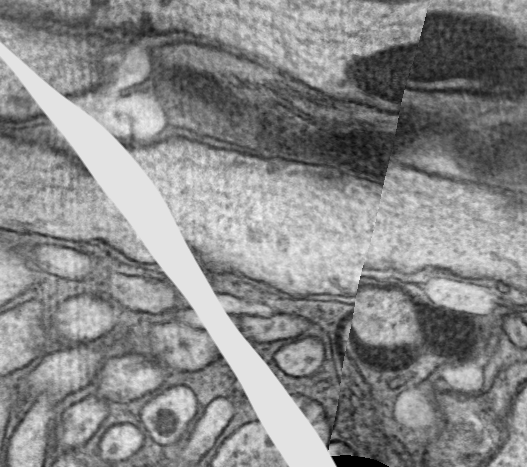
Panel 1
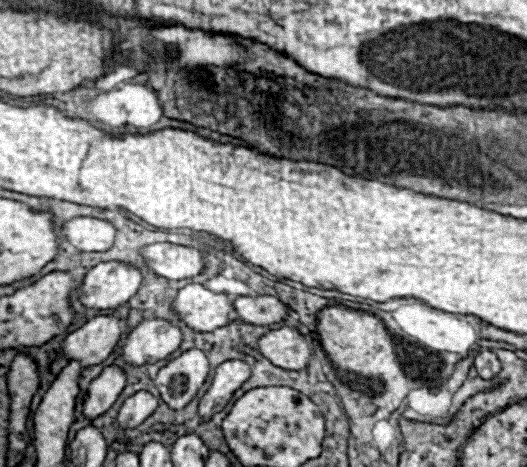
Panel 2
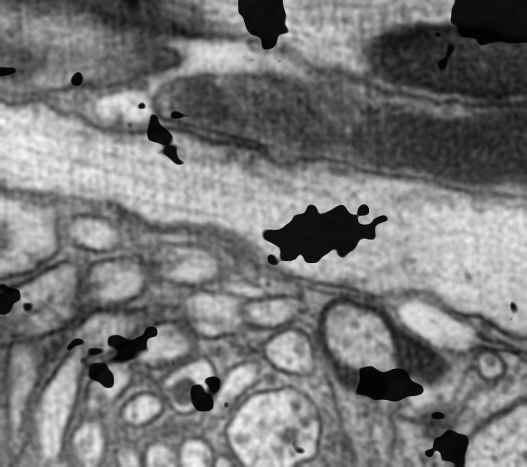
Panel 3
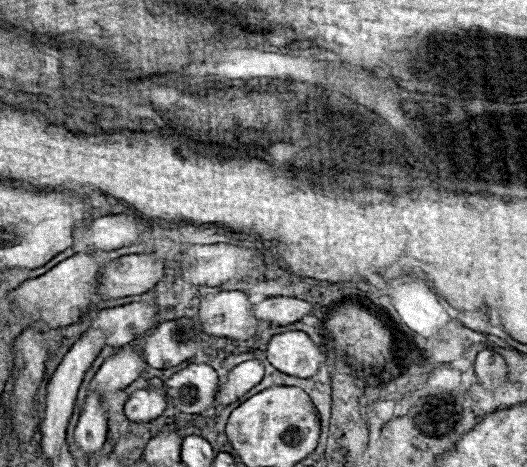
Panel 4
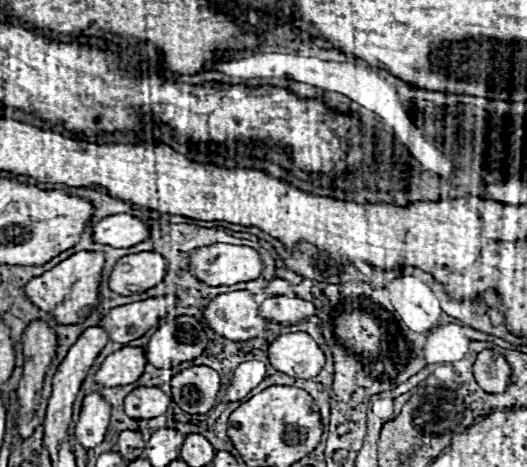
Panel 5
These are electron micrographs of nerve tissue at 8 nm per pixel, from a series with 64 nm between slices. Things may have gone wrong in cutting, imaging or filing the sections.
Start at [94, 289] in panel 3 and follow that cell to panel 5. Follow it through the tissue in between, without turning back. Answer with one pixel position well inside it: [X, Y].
[135, 274]

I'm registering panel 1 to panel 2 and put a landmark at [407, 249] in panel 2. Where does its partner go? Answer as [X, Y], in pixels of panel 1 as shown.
[430, 224]

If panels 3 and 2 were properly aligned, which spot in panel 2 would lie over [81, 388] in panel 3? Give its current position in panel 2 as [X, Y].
[82, 390]

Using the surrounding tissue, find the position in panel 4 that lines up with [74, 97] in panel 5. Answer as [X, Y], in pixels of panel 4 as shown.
[74, 97]

